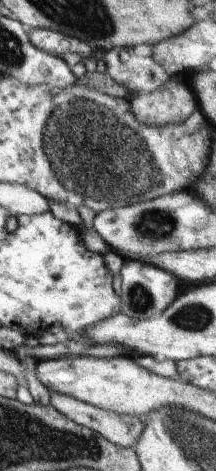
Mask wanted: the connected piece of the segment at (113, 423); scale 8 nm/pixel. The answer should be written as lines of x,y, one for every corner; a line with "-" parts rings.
49,388
47,391
49,404
75,424
89,428
117,446
133,449
133,444
137,442
137,436
141,434
143,428
142,420
138,416
117,414
91,406
77,398
57,394

